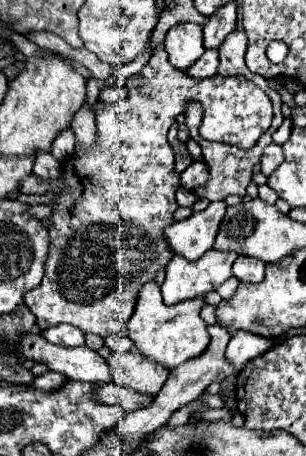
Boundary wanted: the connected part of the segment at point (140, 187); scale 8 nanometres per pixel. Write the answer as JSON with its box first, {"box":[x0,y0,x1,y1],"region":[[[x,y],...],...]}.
{"box":[20,44,272,338],"region":[[[160,44],[160,46],[154,48],[148,66],[146,66],[140,74],[130,76],[130,78],[126,80],[126,88],[128,88],[128,98],[126,98],[124,102],[120,102],[120,104],[102,104],[102,102],[98,102],[98,104],[96,104],[94,112],[96,112],[98,140],[96,140],[96,146],[94,146],[92,150],[88,150],[88,152],[86,152],[86,150],[76,152],[76,156],[74,156],[70,162],[64,164],[64,172],[62,172],[62,176],[60,176],[58,180],[40,180],[40,178],[36,178],[34,174],[30,174],[30,176],[26,176],[26,178],[20,182],[20,190],[22,190],[24,194],[44,194],[44,192],[50,192],[50,190],[54,190],[54,188],[64,188],[64,186],[68,186],[68,190],[64,190],[62,196],[52,204],[54,214],[52,214],[52,226],[50,226],[50,252],[48,252],[48,260],[46,260],[44,278],[42,278],[42,282],[40,282],[38,288],[34,288],[32,292],[26,292],[26,294],[24,294],[24,304],[26,304],[26,306],[30,308],[30,312],[36,316],[36,326],[38,326],[40,330],[46,330],[46,328],[50,328],[50,326],[68,322],[68,324],[74,324],[76,328],[80,328],[84,334],[86,334],[86,332],[92,332],[92,334],[100,334],[100,336],[104,336],[104,338],[110,336],[110,334],[126,334],[126,332],[128,332],[126,324],[128,324],[128,320],[130,320],[130,316],[132,316],[132,312],[134,312],[138,290],[140,290],[146,282],[154,280],[156,272],[162,270],[162,268],[166,268],[166,264],[168,264],[168,262],[172,260],[172,256],[174,256],[174,254],[168,250],[168,244],[166,244],[166,240],[164,240],[164,228],[174,222],[172,214],[174,214],[174,210],[178,208],[174,194],[176,194],[180,182],[178,182],[178,174],[174,172],[174,152],[172,152],[172,148],[170,148],[170,144],[168,144],[168,140],[166,140],[166,134],[168,134],[168,128],[172,126],[174,118],[186,108],[188,102],[192,102],[192,100],[198,100],[198,102],[224,102],[224,130],[232,130],[232,146],[238,146],[238,148],[244,148],[244,150],[256,146],[256,140],[258,140],[258,138],[270,128],[270,124],[272,124],[272,104],[270,104],[270,98],[268,98],[254,82],[246,80],[244,76],[232,76],[232,78],[212,76],[212,78],[204,78],[204,80],[192,80],[190,76],[186,76],[184,72],[180,72],[178,68],[172,68],[172,64],[168,64],[168,54],[166,54],[166,50],[164,50],[164,44]]]}

